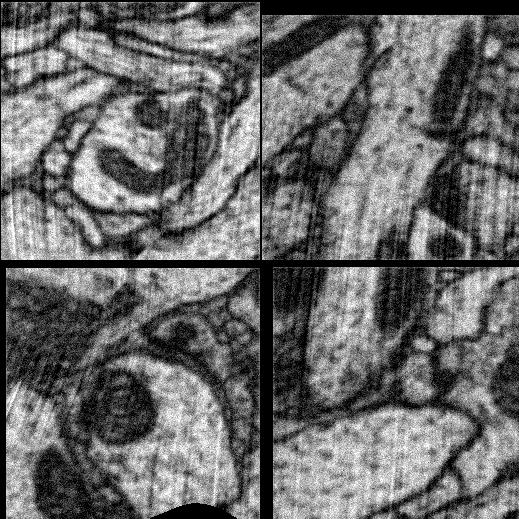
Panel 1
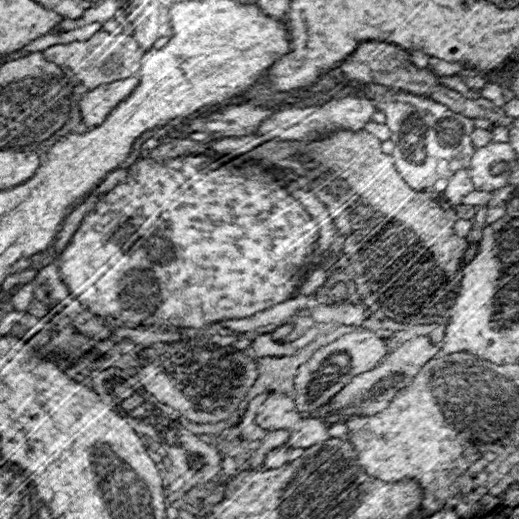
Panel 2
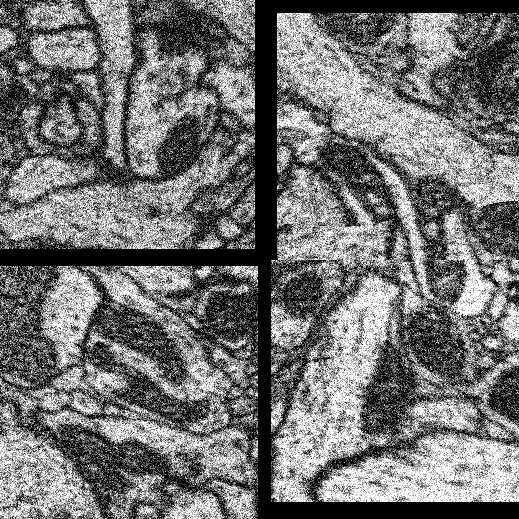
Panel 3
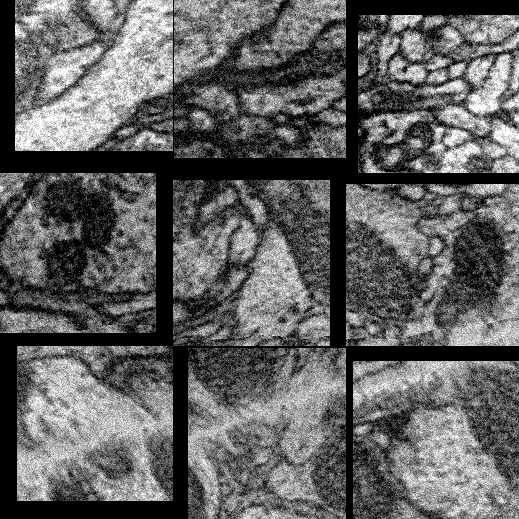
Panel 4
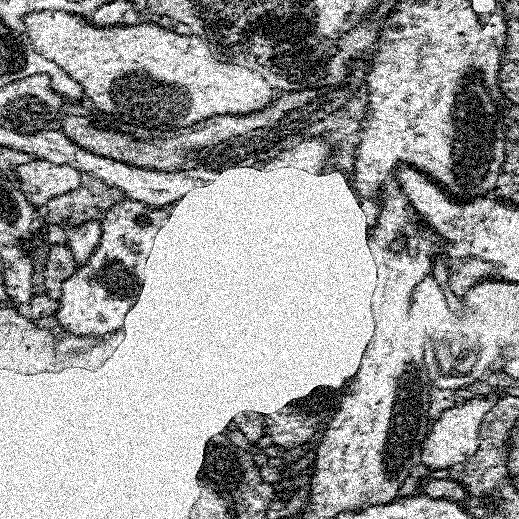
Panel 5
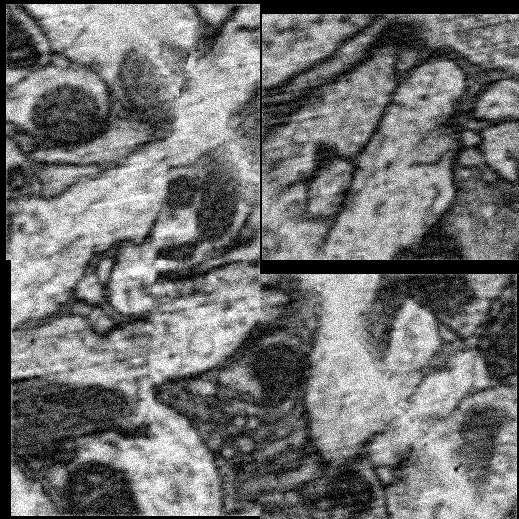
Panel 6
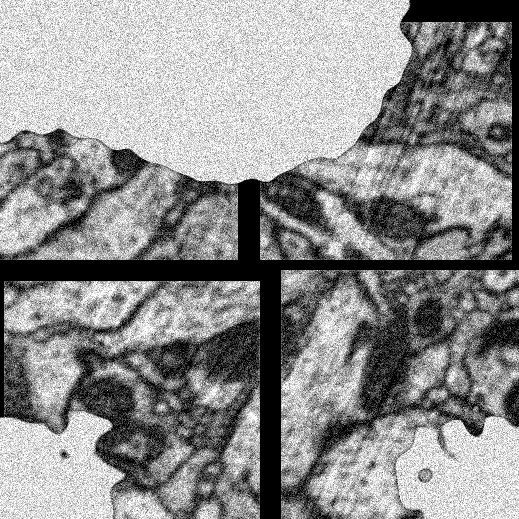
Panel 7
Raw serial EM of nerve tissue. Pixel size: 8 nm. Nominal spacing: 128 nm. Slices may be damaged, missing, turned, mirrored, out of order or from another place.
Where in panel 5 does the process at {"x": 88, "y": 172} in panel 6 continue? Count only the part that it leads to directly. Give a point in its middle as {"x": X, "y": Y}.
{"x": 42, "y": 181}

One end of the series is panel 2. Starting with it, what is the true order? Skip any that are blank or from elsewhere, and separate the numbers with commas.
2, 4, 6, 1, 5, 7, 3

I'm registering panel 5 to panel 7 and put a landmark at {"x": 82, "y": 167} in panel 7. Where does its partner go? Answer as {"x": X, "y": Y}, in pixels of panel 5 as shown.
{"x": 130, "y": 256}

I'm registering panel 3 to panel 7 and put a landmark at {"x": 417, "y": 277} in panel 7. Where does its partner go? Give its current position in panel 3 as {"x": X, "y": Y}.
{"x": 461, "y": 265}

